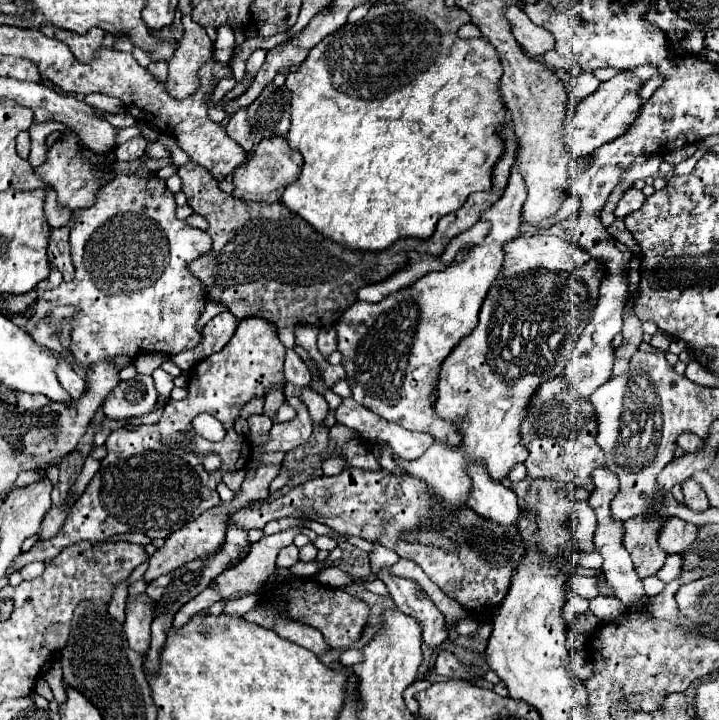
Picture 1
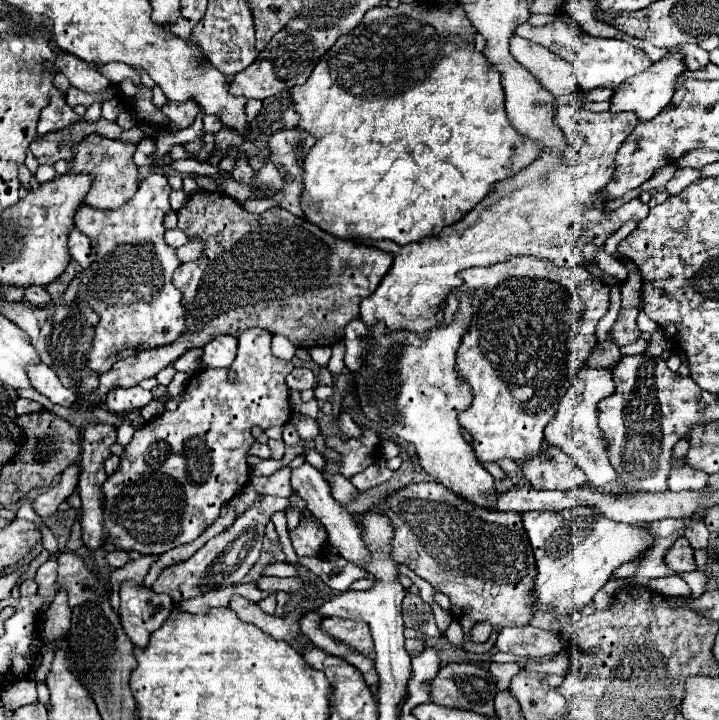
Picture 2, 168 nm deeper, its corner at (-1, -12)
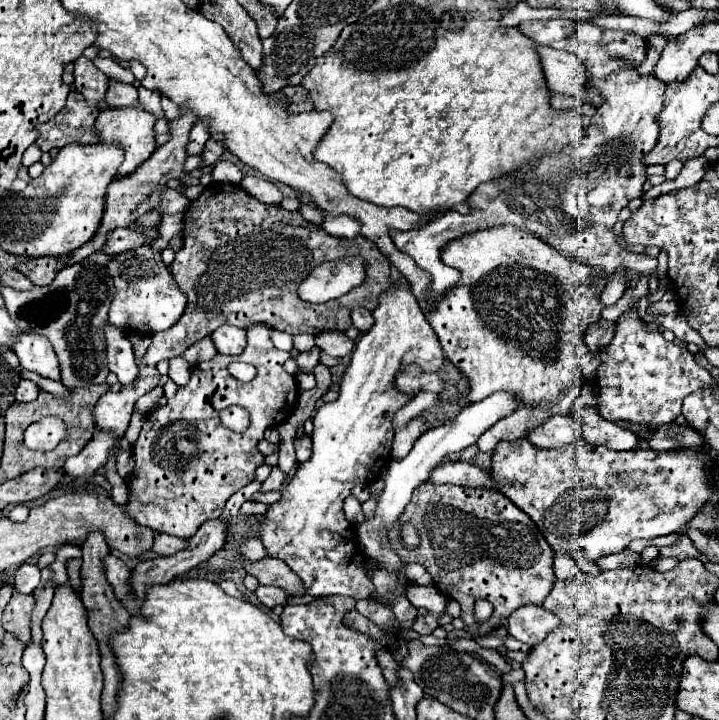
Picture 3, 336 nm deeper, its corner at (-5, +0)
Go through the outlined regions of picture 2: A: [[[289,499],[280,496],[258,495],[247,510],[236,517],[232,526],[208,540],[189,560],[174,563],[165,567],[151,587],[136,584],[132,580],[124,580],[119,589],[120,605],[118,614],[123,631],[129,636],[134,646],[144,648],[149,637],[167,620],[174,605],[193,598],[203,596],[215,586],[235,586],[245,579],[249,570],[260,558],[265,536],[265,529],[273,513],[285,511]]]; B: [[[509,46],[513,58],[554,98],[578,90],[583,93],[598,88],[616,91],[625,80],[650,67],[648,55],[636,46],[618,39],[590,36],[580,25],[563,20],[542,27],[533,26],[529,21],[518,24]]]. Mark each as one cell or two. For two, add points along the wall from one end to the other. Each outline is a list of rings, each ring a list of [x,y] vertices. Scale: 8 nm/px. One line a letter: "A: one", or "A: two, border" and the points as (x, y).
A: two, border (151, 587), (155, 592), (166, 593), (175, 603)
B: two, border (514, 35), (519, 35), (541, 44), (562, 57), (573, 69), (579, 89)

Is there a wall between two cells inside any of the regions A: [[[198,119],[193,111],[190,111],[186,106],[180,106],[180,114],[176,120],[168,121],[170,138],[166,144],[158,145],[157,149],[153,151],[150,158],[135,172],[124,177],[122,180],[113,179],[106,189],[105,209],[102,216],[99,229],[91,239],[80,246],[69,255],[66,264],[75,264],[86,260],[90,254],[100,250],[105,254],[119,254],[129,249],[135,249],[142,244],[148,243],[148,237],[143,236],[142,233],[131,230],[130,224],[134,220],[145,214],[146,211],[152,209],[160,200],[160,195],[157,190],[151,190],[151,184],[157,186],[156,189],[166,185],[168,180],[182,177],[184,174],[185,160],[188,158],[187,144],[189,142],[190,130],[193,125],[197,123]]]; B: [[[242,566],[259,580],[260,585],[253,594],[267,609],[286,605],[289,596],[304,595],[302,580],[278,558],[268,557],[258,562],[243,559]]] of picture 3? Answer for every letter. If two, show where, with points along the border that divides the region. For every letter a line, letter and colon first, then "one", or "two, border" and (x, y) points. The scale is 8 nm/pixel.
A: two, border (129, 227), (119, 226), (111, 229), (106, 234), (105, 243), (100, 249)
B: two, border (260, 585), (275, 585), (291, 595)

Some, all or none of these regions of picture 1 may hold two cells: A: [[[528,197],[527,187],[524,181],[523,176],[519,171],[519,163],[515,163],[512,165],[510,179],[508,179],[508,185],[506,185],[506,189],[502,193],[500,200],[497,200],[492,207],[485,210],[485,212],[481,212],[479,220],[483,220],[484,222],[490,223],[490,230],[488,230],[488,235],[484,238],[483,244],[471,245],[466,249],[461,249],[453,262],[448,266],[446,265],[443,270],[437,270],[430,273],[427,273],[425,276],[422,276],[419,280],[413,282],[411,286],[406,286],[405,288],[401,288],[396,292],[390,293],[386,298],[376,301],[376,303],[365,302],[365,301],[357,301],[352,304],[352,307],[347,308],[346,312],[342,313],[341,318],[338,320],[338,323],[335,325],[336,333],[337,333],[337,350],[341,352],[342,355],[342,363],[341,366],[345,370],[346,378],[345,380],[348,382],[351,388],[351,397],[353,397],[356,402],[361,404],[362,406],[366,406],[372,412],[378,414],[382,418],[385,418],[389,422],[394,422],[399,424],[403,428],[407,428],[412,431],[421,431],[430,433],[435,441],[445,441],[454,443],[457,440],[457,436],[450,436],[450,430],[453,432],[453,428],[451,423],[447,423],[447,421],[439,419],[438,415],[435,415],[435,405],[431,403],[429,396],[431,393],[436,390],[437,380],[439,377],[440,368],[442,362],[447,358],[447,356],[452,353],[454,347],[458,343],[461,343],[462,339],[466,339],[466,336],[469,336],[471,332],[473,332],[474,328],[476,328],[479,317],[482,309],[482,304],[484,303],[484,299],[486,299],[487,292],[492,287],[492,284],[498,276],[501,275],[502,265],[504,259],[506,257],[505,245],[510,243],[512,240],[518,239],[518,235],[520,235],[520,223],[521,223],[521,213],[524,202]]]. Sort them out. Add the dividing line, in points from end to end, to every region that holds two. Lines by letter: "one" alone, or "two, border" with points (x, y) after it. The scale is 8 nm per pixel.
A: one

